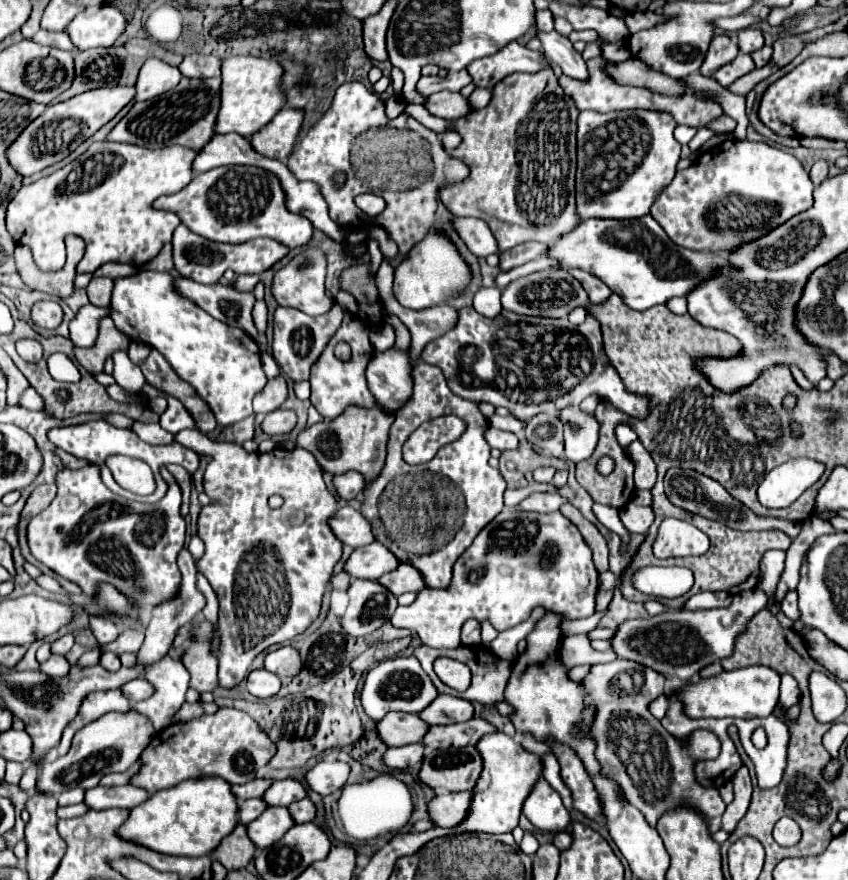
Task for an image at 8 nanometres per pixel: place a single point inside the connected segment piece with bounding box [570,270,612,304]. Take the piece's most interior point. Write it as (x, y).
(594, 286)

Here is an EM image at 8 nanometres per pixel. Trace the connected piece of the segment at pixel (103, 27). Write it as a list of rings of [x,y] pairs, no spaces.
[[[100,6],[86,8],[66,28],[76,50],[88,50],[98,46],[112,46],[124,32],[126,20],[118,8]]]

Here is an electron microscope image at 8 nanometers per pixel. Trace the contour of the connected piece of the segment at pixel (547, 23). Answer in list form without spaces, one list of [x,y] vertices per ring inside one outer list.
[[[536,10],[536,30],[552,30],[554,18],[550,10]]]

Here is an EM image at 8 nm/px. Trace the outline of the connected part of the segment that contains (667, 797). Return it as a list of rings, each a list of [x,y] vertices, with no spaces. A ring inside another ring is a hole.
[[[614,660],[590,666],[582,686],[586,690],[584,704],[594,708],[594,720],[584,732],[596,742],[600,772],[624,790],[624,800],[632,802],[648,818],[652,828],[656,828],[656,822],[668,810],[676,810],[682,804],[700,812],[706,820],[724,814],[726,804],[718,790],[698,784],[694,774],[696,762],[720,756],[720,740],[716,734],[696,730],[688,738],[672,738],[648,710],[652,698],[664,692],[666,678],[662,674],[630,660]]]

